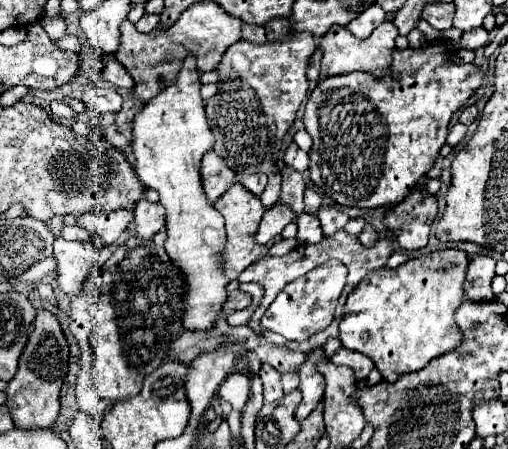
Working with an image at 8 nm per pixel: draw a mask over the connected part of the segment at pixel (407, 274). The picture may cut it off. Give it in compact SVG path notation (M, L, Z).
M444 249L410 259L396 269L382 267L380 271L372 271L372 275L368 275L364 283L358 283L348 295L344 305L340 321L342 347L368 355L388 383L458 349L462 333L454 323L454 311L464 299L462 283L466 267L466 253Z

